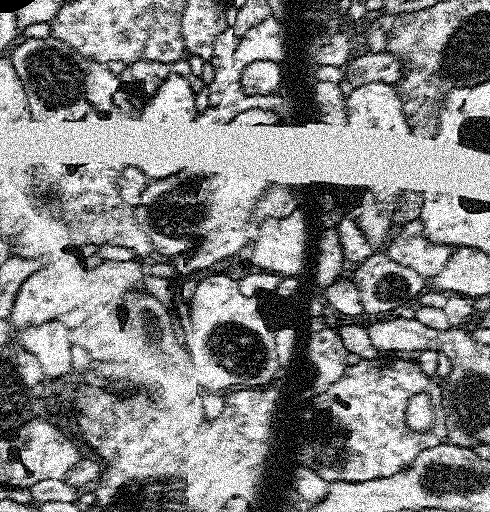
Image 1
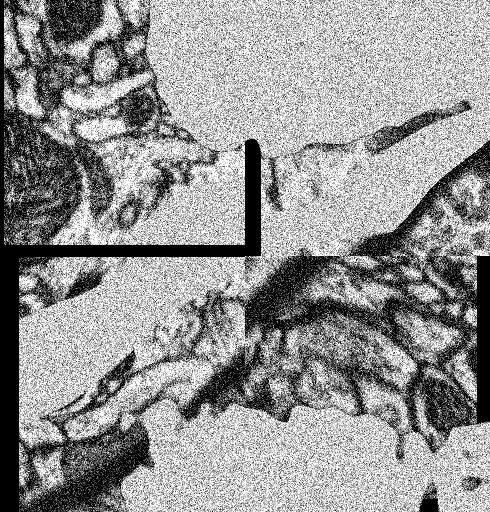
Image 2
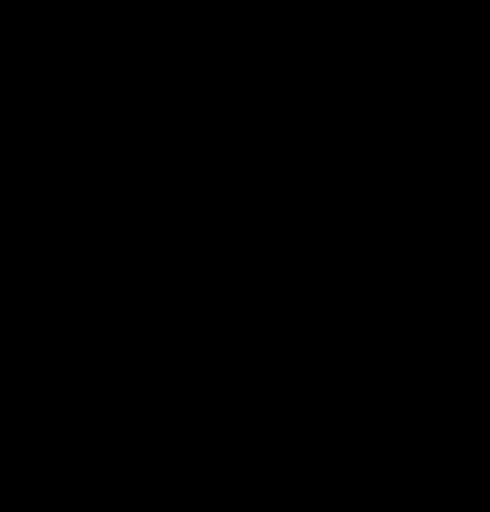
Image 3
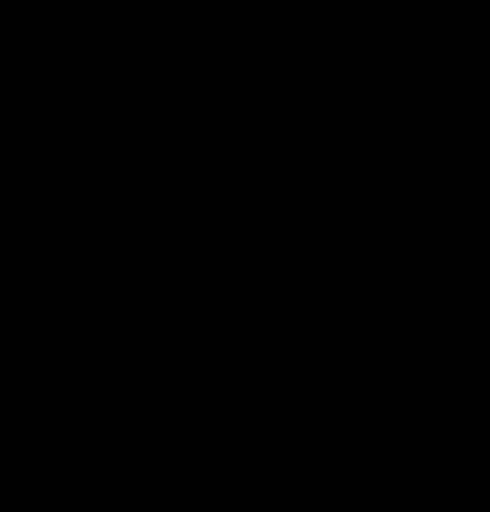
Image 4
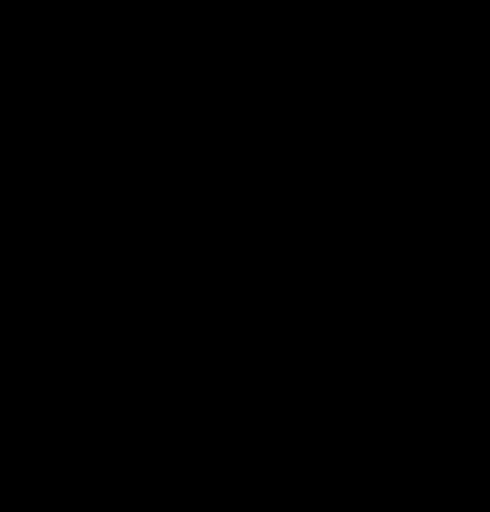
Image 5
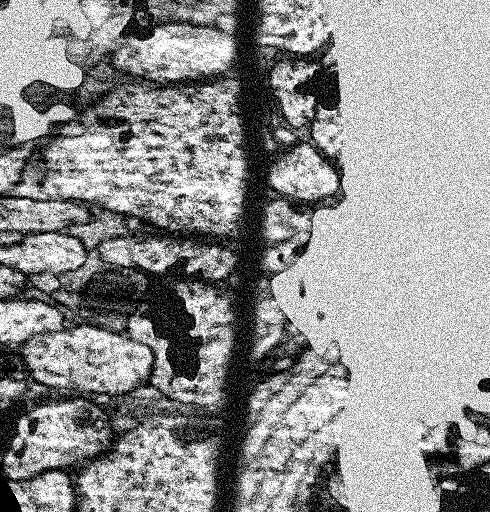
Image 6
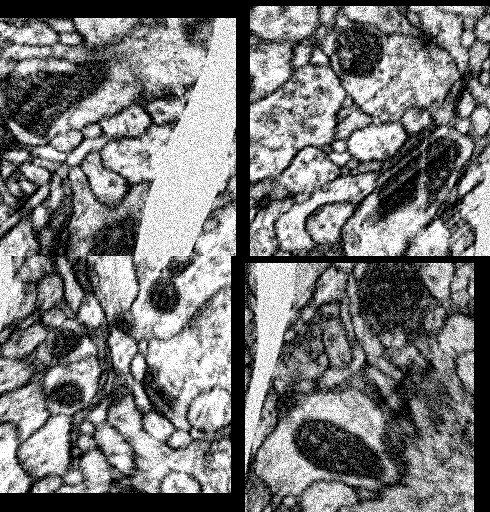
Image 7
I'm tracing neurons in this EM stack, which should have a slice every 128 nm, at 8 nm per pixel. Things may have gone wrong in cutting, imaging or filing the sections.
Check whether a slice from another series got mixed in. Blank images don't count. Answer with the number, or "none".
6

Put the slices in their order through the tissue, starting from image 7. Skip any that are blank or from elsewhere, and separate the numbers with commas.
7, 1, 2

